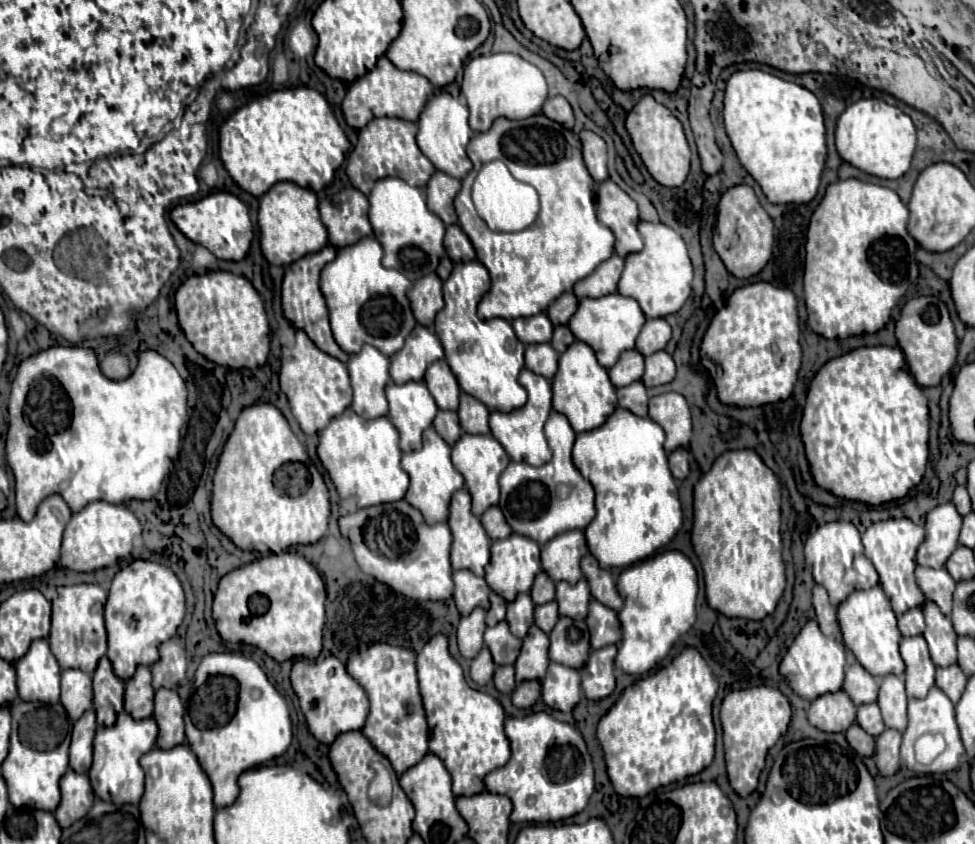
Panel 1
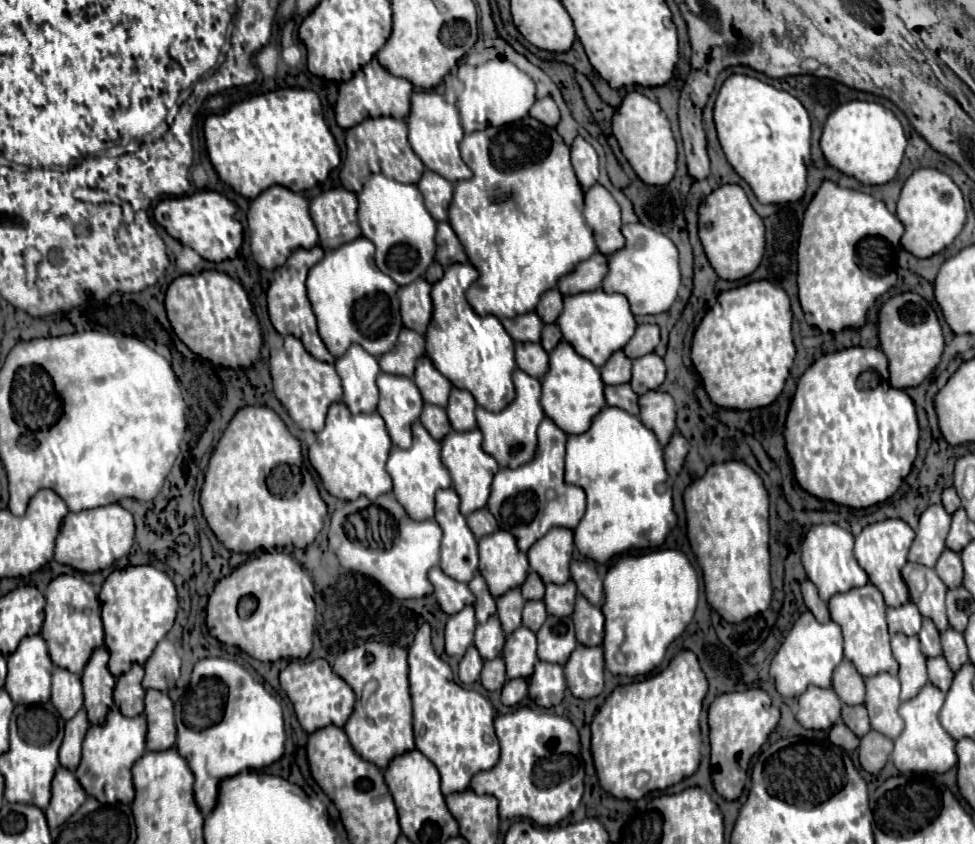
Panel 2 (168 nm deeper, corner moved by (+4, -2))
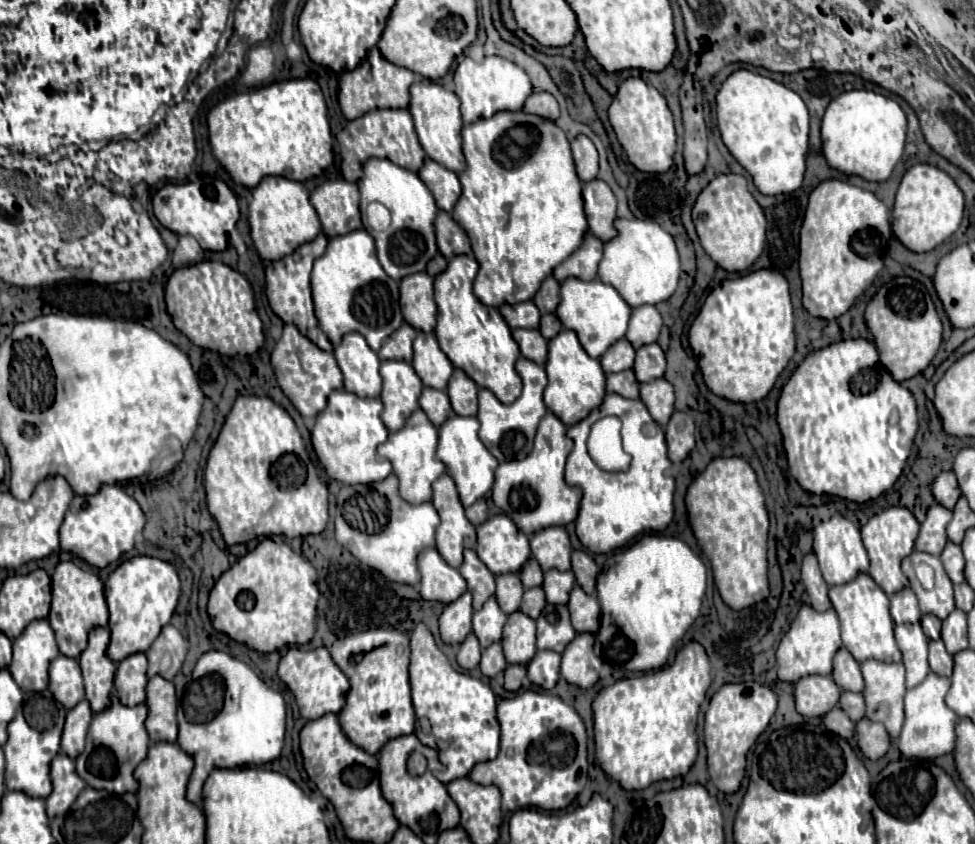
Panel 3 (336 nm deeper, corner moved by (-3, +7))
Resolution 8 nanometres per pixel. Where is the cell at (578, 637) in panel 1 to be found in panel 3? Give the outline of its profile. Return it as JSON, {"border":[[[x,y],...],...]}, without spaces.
{"border":[[[546,605],[542,615],[536,619],[536,647],[562,653],[564,647],[576,637],[570,623],[570,613],[566,605]]]}

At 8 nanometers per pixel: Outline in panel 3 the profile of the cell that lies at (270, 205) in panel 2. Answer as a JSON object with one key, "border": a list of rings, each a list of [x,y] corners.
{"border":[[[266,177],[252,189],[248,223],[254,247],[258,255],[266,261],[276,261],[284,255],[290,255],[302,243],[312,241],[322,229],[320,219],[310,205],[306,187],[300,181],[292,181],[286,177]]]}

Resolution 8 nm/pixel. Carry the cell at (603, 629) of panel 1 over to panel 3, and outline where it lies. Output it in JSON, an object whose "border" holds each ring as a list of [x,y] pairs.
{"border":[[[574,587],[570,591],[568,611],[572,619],[572,627],[578,633],[598,633],[600,627],[600,603],[594,595],[586,595],[582,587]]]}

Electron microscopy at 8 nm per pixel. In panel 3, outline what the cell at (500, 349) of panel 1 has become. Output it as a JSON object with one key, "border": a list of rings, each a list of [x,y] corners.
{"border":[[[456,255],[434,279],[434,299],[438,305],[438,323],[434,333],[438,345],[454,367],[466,371],[466,375],[470,375],[480,387],[490,389],[502,403],[512,403],[522,393],[522,379],[514,369],[514,363],[520,357],[520,349],[498,309],[486,307],[474,295],[472,281],[476,273],[478,263],[474,257]]]}

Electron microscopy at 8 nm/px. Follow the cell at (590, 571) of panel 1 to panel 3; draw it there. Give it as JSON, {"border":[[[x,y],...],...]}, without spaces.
{"border":[[[574,551],[572,553],[572,571],[576,575],[576,583],[588,595],[596,595],[596,577],[598,577],[600,569],[588,553],[584,553],[584,551]]]}

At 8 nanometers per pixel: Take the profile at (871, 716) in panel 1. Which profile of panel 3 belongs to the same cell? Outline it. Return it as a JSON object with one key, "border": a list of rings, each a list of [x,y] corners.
{"border":[[[844,691],[840,695],[840,707],[846,711],[846,715],[856,723],[864,717],[864,699],[860,693],[850,693],[850,691]]]}

